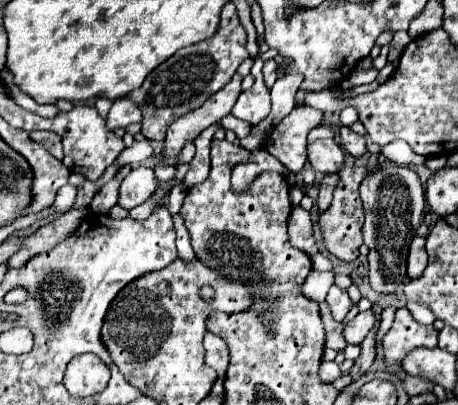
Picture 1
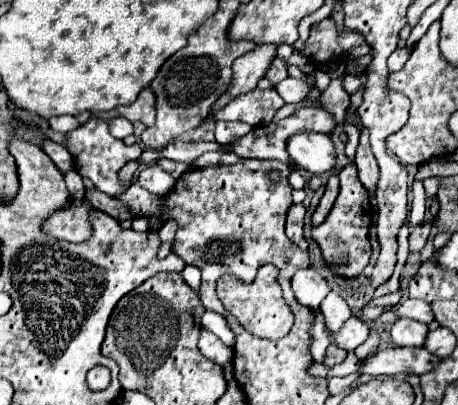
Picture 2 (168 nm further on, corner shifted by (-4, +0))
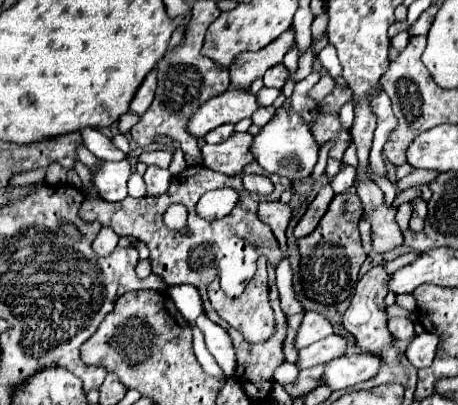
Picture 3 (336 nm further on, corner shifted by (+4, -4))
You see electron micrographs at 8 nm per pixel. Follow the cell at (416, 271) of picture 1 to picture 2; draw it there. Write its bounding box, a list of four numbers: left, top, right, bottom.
[410,218,434,254]

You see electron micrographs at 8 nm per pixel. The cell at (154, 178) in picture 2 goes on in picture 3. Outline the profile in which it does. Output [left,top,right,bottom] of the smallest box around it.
[144,166,172,196]

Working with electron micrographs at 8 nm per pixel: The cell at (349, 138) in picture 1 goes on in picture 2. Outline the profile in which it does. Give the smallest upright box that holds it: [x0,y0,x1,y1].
[354,130,380,196]

